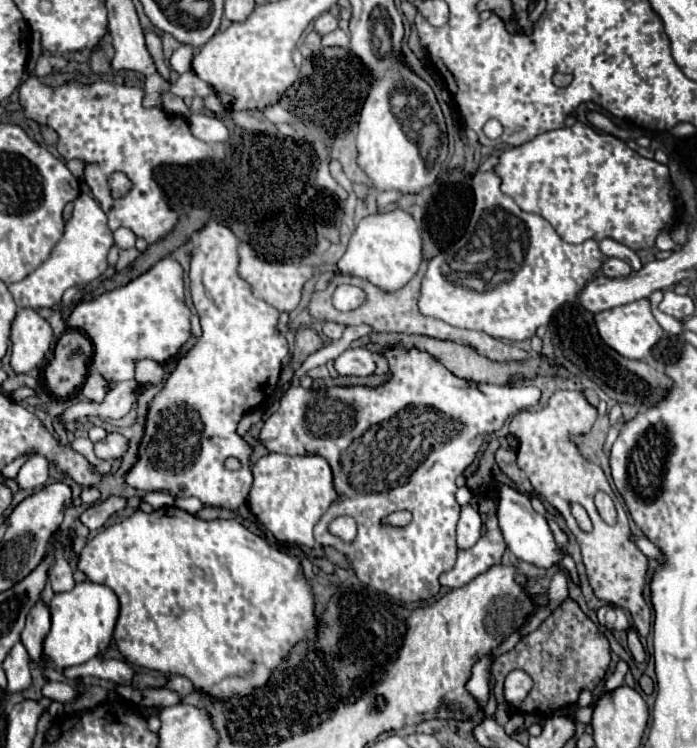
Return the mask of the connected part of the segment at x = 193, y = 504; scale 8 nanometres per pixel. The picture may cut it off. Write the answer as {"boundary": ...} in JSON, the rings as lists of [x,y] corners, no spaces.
{"boundary":[[[196,497],[185,499],[178,498],[175,501],[175,507],[195,515],[203,507],[203,504]]]}

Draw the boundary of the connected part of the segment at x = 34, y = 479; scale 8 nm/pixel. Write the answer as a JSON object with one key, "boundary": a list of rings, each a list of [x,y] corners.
{"boundary":[[[31,455],[15,477],[19,489],[43,487],[47,479],[49,479],[49,463],[43,455]]]}

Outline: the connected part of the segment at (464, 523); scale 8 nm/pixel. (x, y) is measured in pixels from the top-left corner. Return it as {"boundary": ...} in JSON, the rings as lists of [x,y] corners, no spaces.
{"boundary":[[[468,505],[461,509],[461,519],[457,525],[457,549],[469,549],[477,543],[481,537],[483,521],[479,517],[479,511]]]}

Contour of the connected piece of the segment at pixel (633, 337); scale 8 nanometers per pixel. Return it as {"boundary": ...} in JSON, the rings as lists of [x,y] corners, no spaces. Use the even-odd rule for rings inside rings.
{"boundary":[[[639,299],[639,301],[633,301],[629,305],[601,311],[595,315],[595,323],[597,323],[601,339],[611,349],[615,349],[619,355],[623,355],[627,359],[645,359],[651,353],[651,349],[659,343],[659,339],[663,337],[663,329],[655,321],[655,317],[651,313],[651,305],[647,299]]]}

